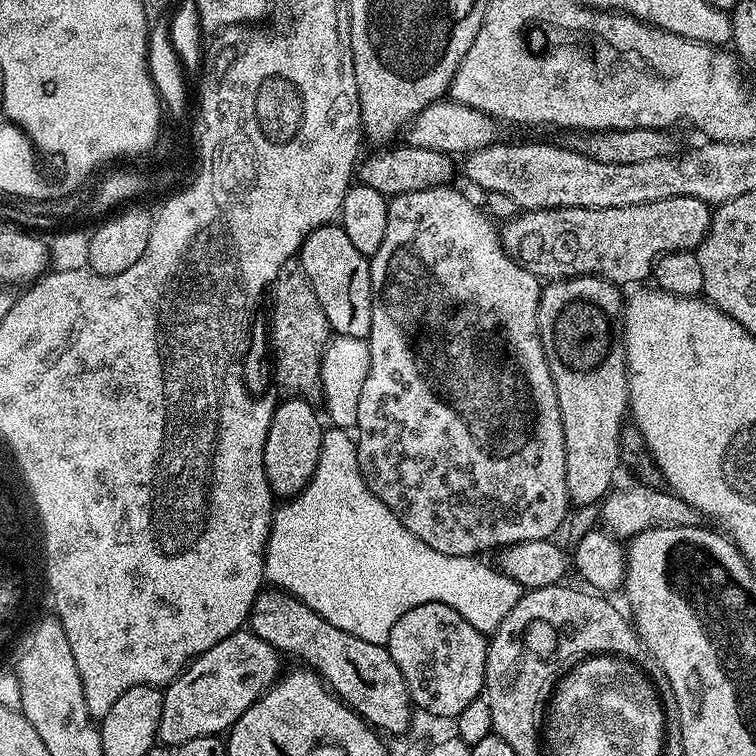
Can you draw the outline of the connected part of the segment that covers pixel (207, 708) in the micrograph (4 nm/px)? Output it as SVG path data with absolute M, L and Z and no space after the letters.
M250 630L235 632L210 646L163 689L159 743L179 746L190 738L227 733L239 716L276 683L282 672L280 660L281 653Z

